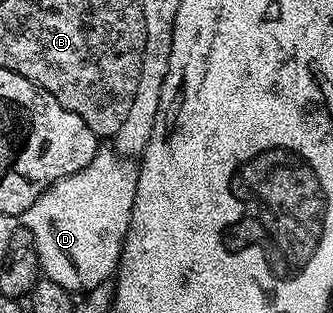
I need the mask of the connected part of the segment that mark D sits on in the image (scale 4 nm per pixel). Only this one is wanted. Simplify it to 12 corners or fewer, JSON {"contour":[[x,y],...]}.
{"contour":[[105,152],[21,220],[72,294],[114,277],[136,173]]}

